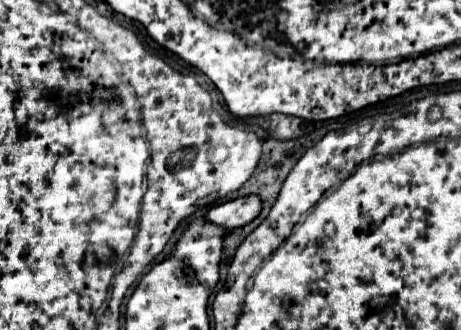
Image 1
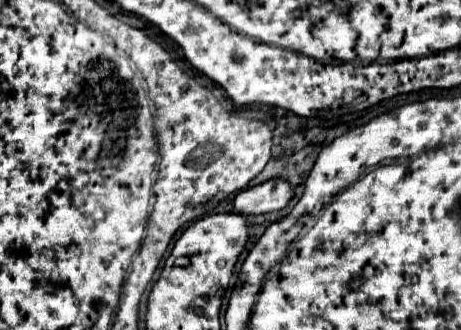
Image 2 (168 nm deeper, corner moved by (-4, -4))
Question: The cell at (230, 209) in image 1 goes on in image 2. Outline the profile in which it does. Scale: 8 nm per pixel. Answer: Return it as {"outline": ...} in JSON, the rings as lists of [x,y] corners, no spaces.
{"outline":[[[270,179],[262,185],[240,191],[234,199],[234,213],[240,215],[264,215],[280,211],[292,197],[292,187],[282,179]]]}

